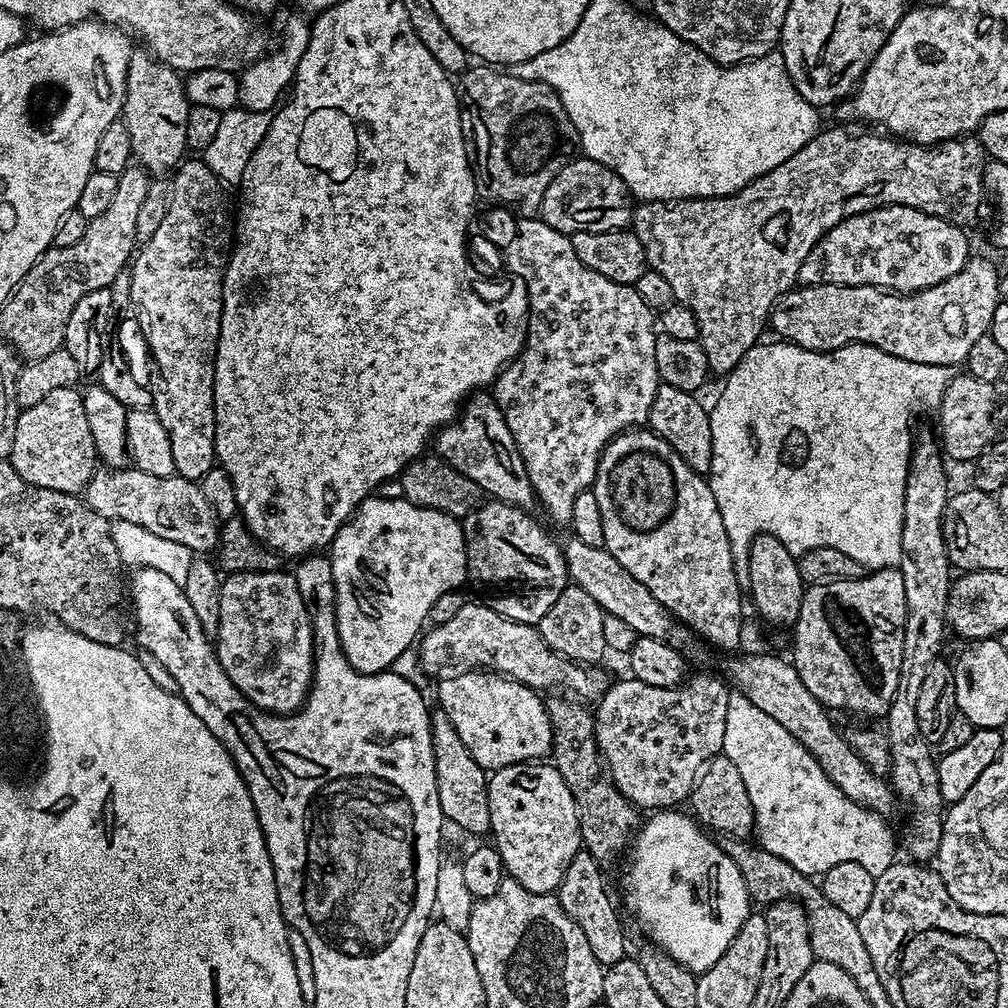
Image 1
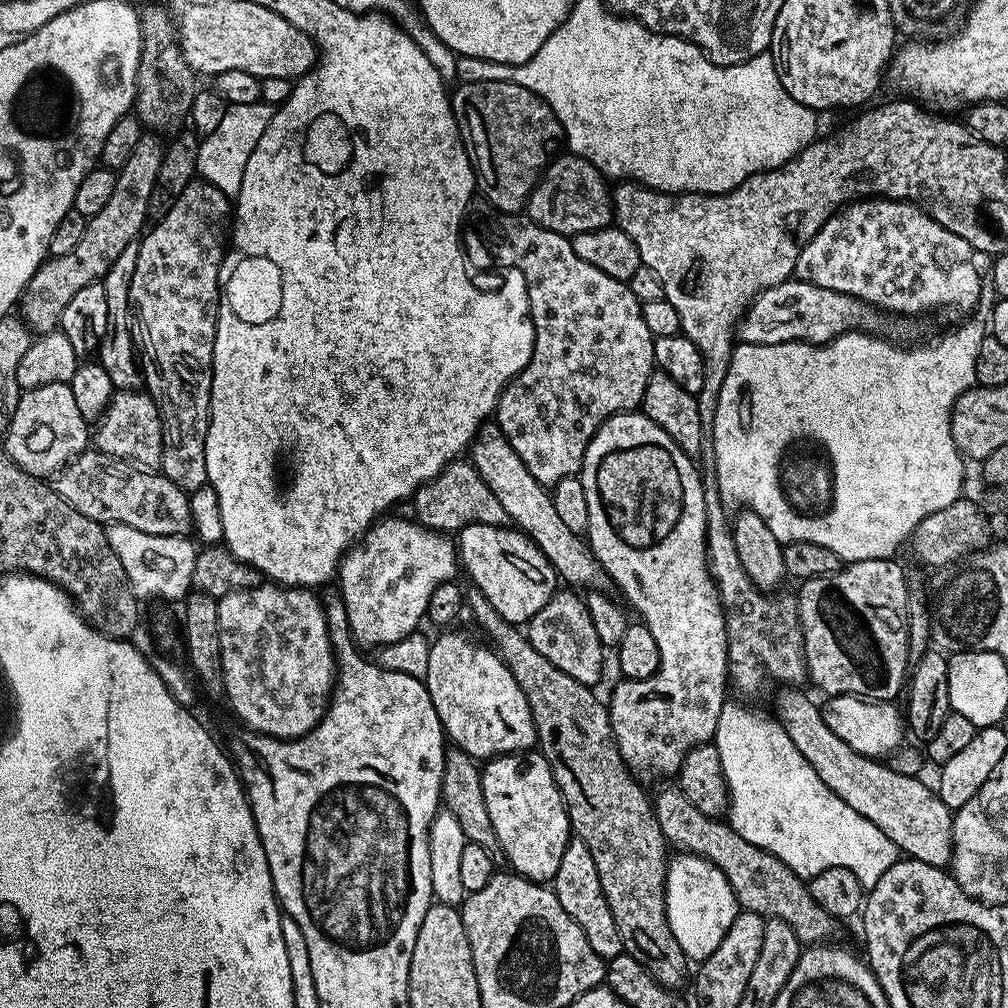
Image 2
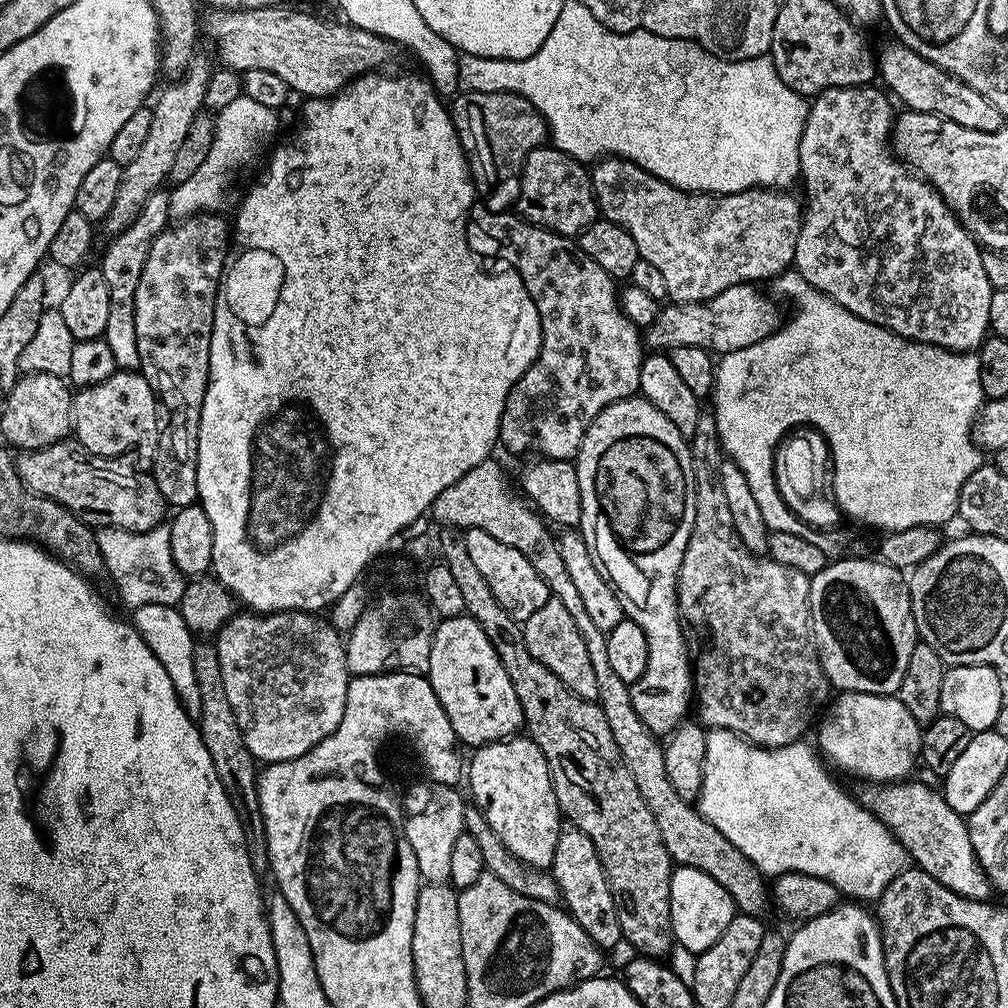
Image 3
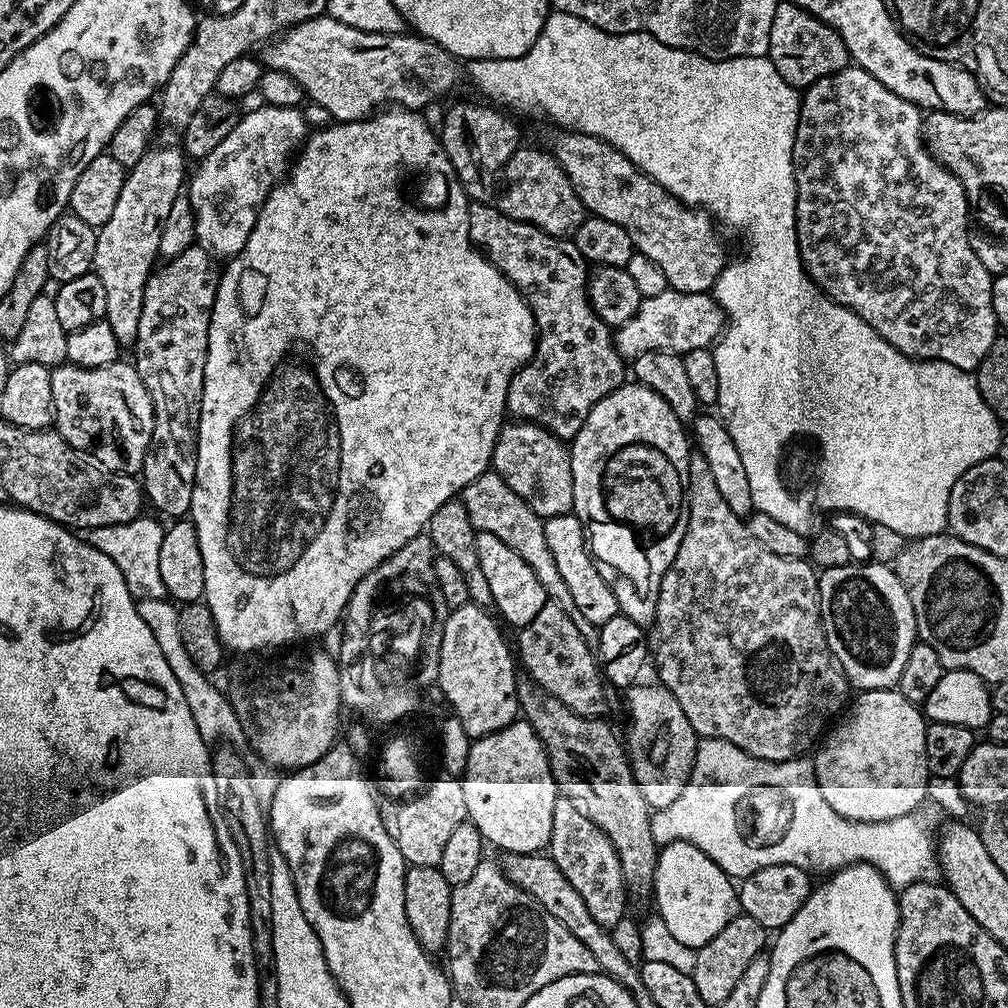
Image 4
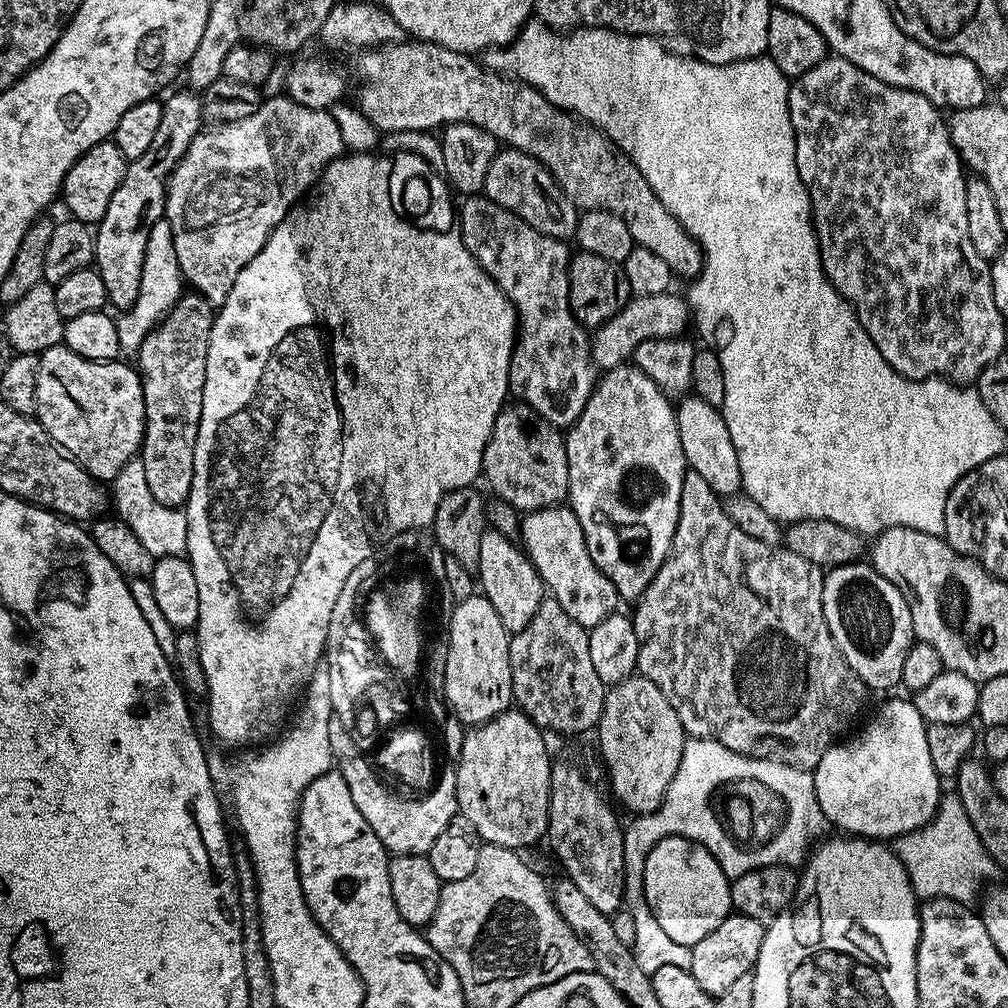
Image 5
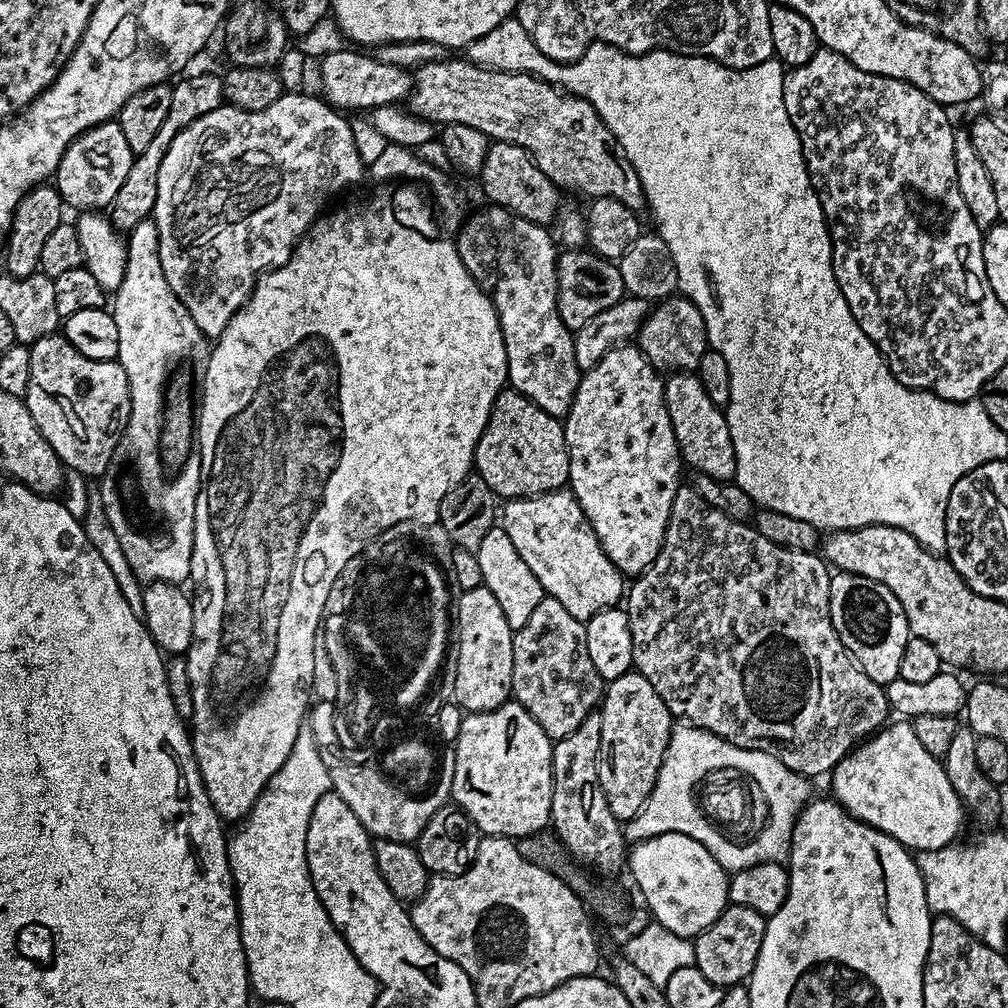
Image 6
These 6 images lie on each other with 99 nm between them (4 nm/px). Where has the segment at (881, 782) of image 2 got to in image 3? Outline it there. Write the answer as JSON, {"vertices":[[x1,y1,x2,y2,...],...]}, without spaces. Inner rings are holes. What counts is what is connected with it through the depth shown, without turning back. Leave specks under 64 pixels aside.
{"vertices":[[908,778,903,782,889,782,887,784,865,783,864,788,858,793,858,799,862,807,870,810,877,820,882,821,892,833,892,837,899,842,905,852,914,861,915,867,921,868,930,878,942,882,950,890,954,890,960,896,968,900,989,899,994,889,991,882,986,878,978,858,974,854,974,846,970,846,970,834,968,833,968,821,960,816,946,802,943,791,931,788,928,784,919,784,916,778]]}

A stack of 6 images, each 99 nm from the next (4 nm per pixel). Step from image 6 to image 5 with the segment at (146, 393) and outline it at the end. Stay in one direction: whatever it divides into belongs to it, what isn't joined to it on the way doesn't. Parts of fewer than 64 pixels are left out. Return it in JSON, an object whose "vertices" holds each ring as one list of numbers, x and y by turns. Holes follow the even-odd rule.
{"vertices":[[167,219,154,222,150,236,146,238,146,256,142,258,142,284,138,286,138,298,134,298,132,308,121,311,115,317,121,353,139,353,146,334,176,305,185,284,186,281,180,274,178,258,174,254,174,238]]}

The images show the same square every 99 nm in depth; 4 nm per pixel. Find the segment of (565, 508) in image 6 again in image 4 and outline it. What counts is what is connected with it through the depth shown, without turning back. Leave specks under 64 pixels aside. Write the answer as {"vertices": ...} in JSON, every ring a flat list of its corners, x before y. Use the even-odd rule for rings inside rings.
{"vertices":[[574,514,547,517,544,529,550,554,554,554,554,563,562,574,562,582,566,582,566,587,574,598,574,606,578,606,582,618,587,618,591,624,599,626,610,622,610,618,621,615,618,598,614,598,614,590,610,590,610,586,606,586,606,578,598,574,598,566,588,550,584,527,578,517]]}

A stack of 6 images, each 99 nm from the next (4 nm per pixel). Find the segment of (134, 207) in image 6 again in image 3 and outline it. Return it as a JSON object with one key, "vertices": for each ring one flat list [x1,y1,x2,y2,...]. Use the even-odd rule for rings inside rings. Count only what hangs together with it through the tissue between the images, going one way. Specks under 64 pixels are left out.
{"vertices":[[164,190,150,194,134,222,130,222,126,230,111,237,112,245,105,250,104,261,99,261,98,264,110,290,110,314,106,318,106,330,102,339,114,353,117,369,125,372,135,372,140,366,138,334,134,326,134,290,138,290,138,278,142,278,142,266,146,266,146,254,150,254,154,238,158,238,169,227,168,198,169,193]]}

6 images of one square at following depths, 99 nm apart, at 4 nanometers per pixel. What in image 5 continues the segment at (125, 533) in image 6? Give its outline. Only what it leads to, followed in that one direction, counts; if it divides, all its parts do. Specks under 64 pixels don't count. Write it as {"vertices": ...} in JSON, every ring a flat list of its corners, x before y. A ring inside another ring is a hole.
{"vertices":[[135,459,126,462,122,470,110,481,110,500,114,505,115,515,127,524,132,532,137,536,142,546,149,552,153,558,162,556,184,556,188,546,188,514,183,507,171,508,162,506,154,494,150,494,150,486,146,486,143,478,138,479,138,464]]}

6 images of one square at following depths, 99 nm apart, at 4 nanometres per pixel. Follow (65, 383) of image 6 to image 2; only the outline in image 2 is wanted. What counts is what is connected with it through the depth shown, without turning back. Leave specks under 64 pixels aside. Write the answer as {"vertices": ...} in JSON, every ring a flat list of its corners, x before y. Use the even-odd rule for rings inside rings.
{"vertices":[[144,390,117,391,95,425,94,448,97,452,113,456,115,460,126,460,141,470,159,469,164,449,164,427,160,425,160,409,151,395]]}

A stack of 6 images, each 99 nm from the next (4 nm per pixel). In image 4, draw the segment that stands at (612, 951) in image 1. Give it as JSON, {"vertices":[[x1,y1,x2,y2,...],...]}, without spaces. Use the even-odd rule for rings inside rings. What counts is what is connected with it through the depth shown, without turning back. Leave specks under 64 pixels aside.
{"vertices":[[557,795,554,802,554,826,547,846,550,859,556,863,558,870,570,878,570,886,578,890,582,902,586,902,594,922,609,930,616,930,624,916,624,907,630,903,630,897,624,886,622,866,618,854,606,834,562,795]]}

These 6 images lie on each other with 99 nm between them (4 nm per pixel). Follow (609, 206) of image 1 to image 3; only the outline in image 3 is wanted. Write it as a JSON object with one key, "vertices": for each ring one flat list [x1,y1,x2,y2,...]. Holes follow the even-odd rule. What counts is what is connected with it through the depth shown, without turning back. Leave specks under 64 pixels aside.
{"vertices":[[555,146,530,150,520,167,520,196,514,208,530,224,549,228,559,236,579,237,583,228,590,226,598,216,596,191,592,189,589,169]]}

